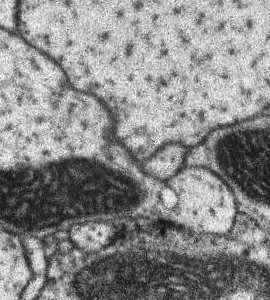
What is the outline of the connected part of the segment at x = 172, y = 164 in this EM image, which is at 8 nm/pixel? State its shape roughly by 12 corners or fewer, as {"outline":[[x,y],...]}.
{"outline":[[162,146],[142,164],[158,180],[168,180],[183,166],[186,148]]}

